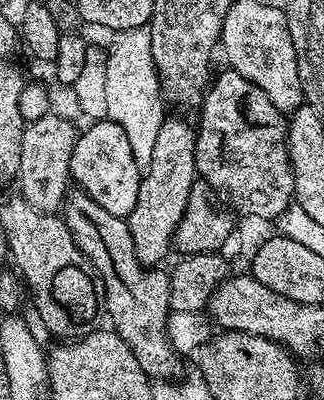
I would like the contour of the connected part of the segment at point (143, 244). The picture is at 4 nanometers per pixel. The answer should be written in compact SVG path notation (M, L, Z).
M164 119L161 130L157 130L157 138L153 142L151 160L142 173L137 194L137 206L127 215L126 222L133 234L133 246L140 264L144 266L159 266L167 256L167 251L172 251L175 231L183 215L185 206L189 202L191 187L195 185L197 173L195 170L195 133L183 120Z

